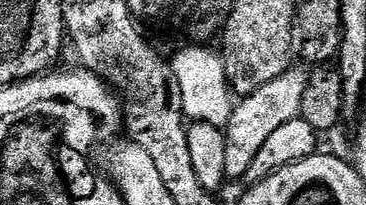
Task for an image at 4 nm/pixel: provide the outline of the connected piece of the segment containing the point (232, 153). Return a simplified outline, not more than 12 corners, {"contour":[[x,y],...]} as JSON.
{"contour":[[291,67],[233,106],[227,178],[302,111],[307,70]]}

